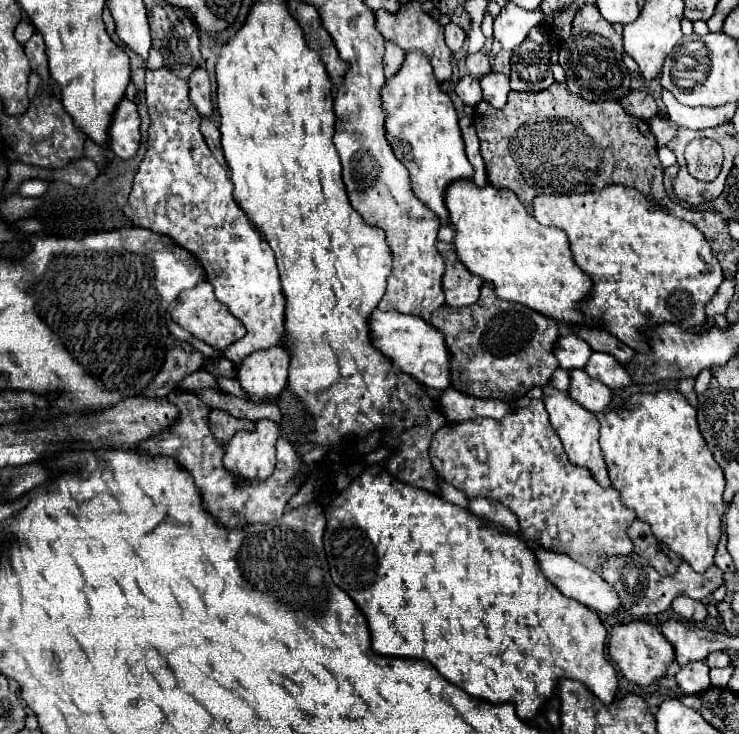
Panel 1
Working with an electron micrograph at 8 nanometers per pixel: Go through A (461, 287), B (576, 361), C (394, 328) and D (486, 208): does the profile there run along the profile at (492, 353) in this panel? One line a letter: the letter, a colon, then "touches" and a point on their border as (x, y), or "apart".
A: touches (466, 305)
B: touches (553, 350)
C: touches (447, 349)
D: touches (522, 304)

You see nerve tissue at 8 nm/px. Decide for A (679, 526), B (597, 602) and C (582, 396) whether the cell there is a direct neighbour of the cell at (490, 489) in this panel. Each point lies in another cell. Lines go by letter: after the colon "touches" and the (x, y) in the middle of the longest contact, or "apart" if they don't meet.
A: touches (623, 502)
B: touches (570, 558)
C: apart

